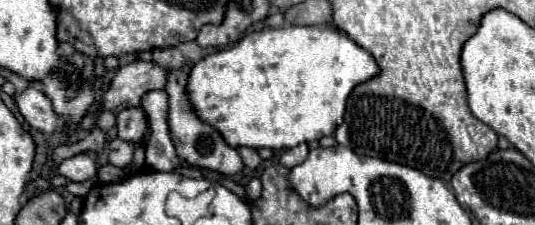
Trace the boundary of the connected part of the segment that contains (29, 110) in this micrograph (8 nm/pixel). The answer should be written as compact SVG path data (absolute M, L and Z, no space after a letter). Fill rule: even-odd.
M31 85L21 97L17 97L17 107L25 121L43 135L49 135L57 129L59 113L55 113L51 99L43 93L41 85Z

